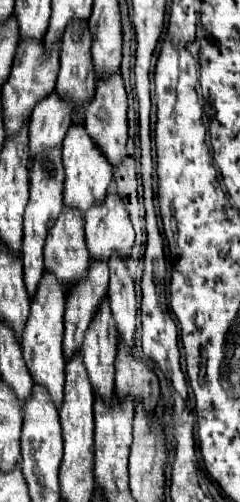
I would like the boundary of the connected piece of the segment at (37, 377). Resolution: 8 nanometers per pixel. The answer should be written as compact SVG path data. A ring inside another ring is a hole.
M44 274L36 296L32 298L30 304L30 316L24 328L22 336L22 350L24 350L24 360L26 368L32 376L32 380L40 386L44 386L56 404L60 408L62 404L62 390L64 390L64 356L62 356L62 332L64 332L64 304L66 296L64 290L58 286L54 276Z

